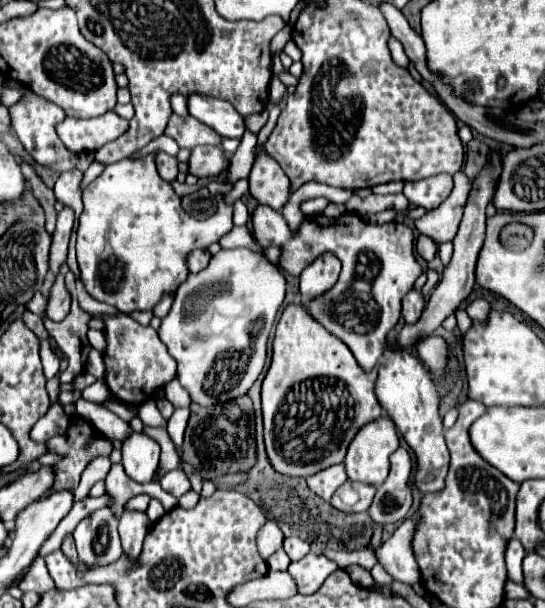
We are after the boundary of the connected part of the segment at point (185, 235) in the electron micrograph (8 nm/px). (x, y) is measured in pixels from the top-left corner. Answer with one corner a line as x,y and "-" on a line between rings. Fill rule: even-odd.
149,153
141,159
123,159
119,163
107,165
105,171
83,191
85,209
77,227
77,263
81,271
79,279
85,291
93,299
107,303
125,315
131,311
151,311
163,295
173,295
187,279
187,255
193,249
207,249
211,243
219,241
225,233
231,231
233,207
223,203
223,195
215,196
217,213
199,221
183,211
179,195
173,191
171,183
159,177
155,167
155,153

